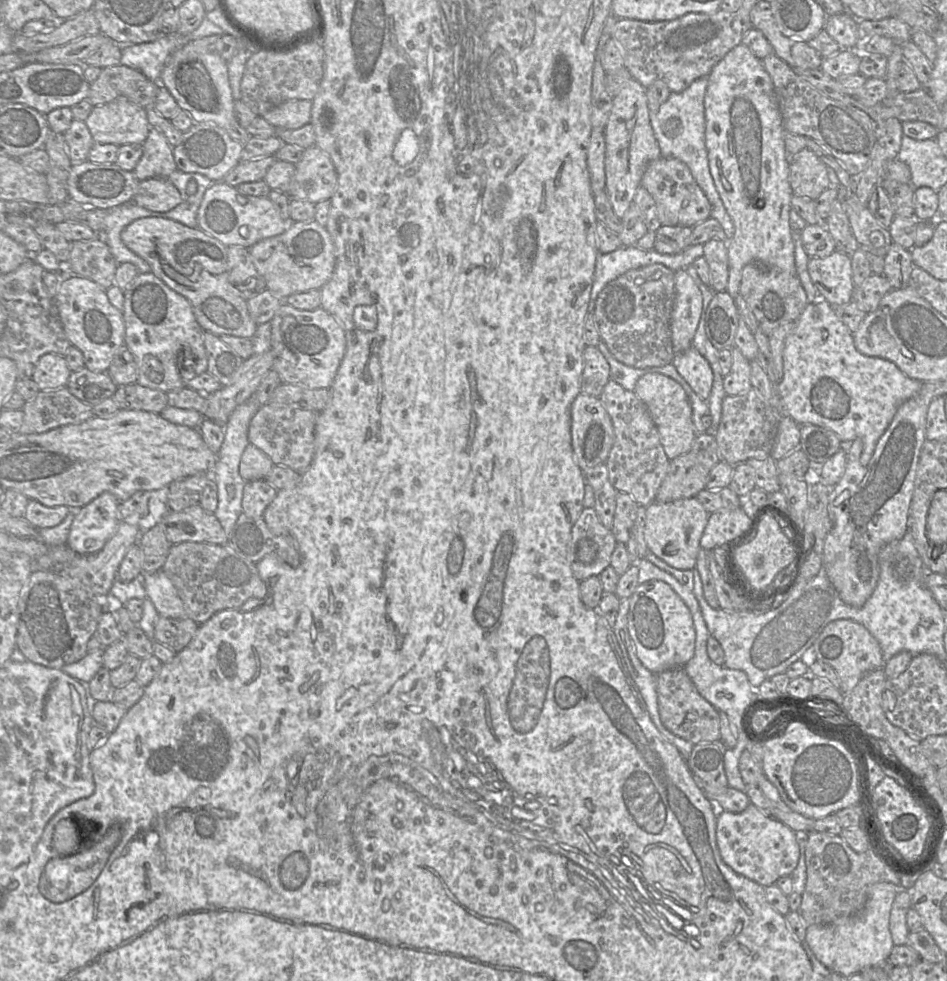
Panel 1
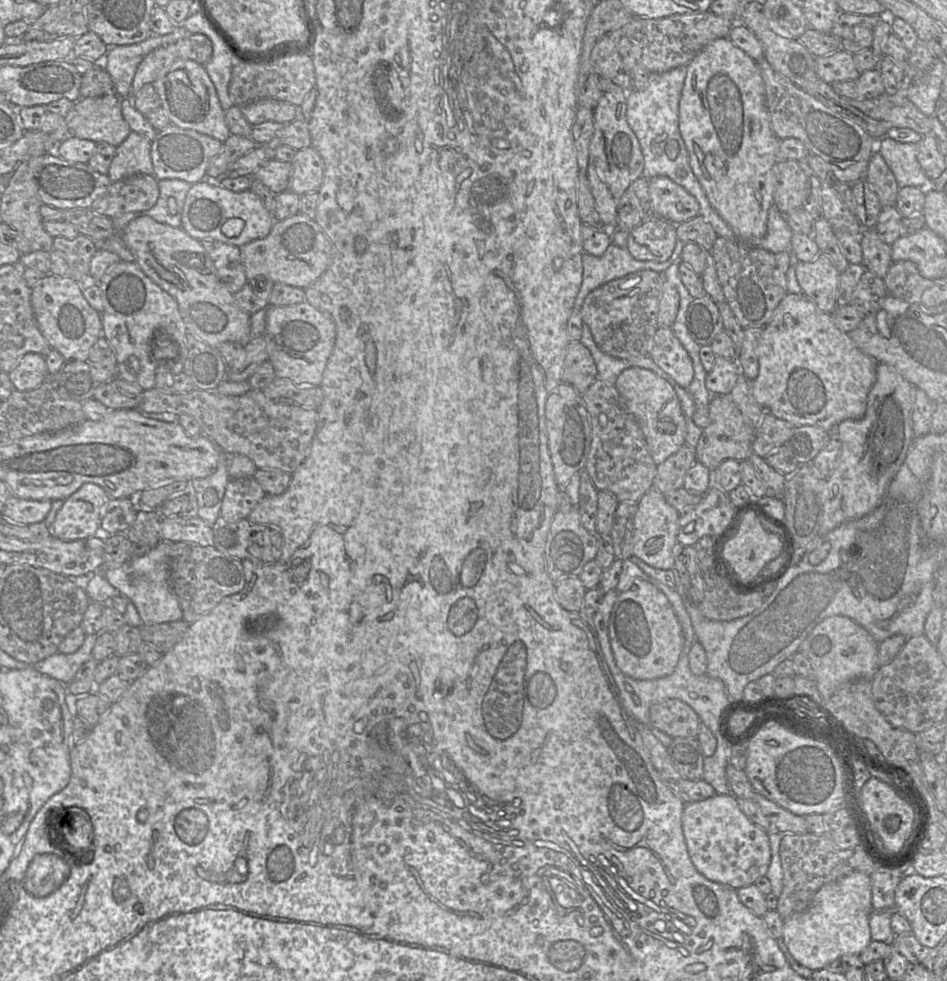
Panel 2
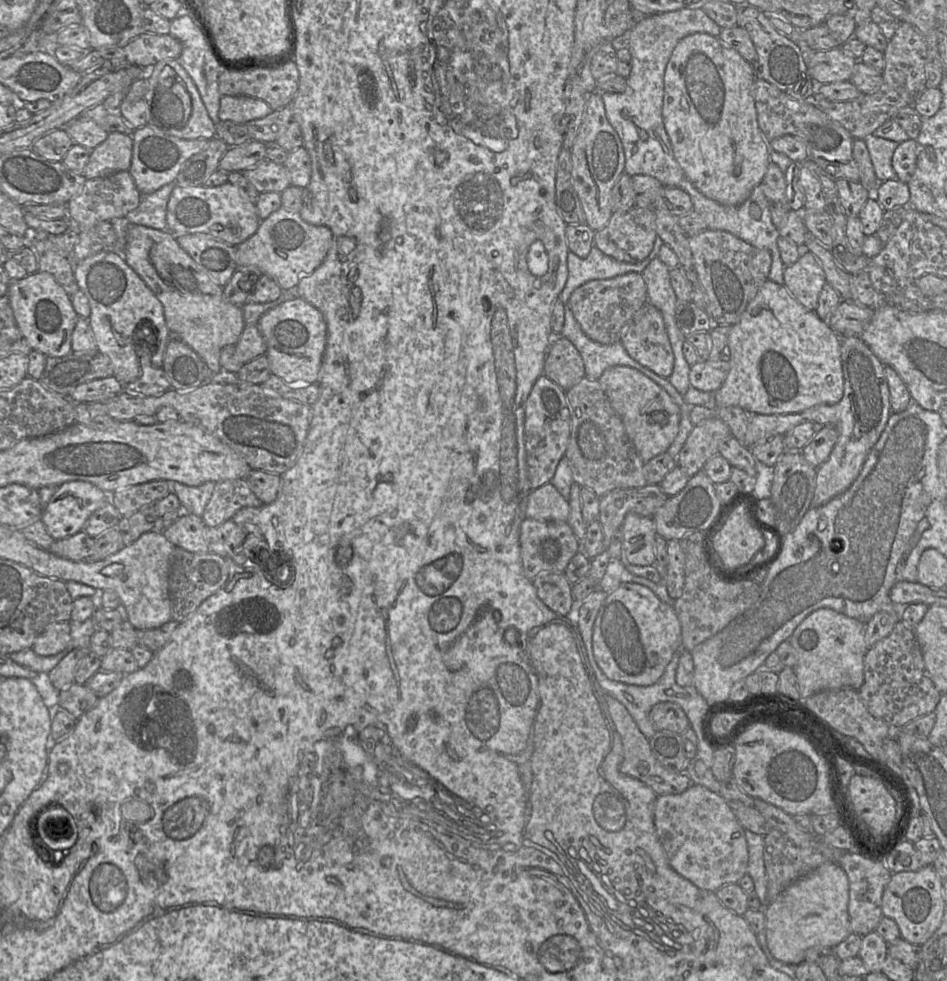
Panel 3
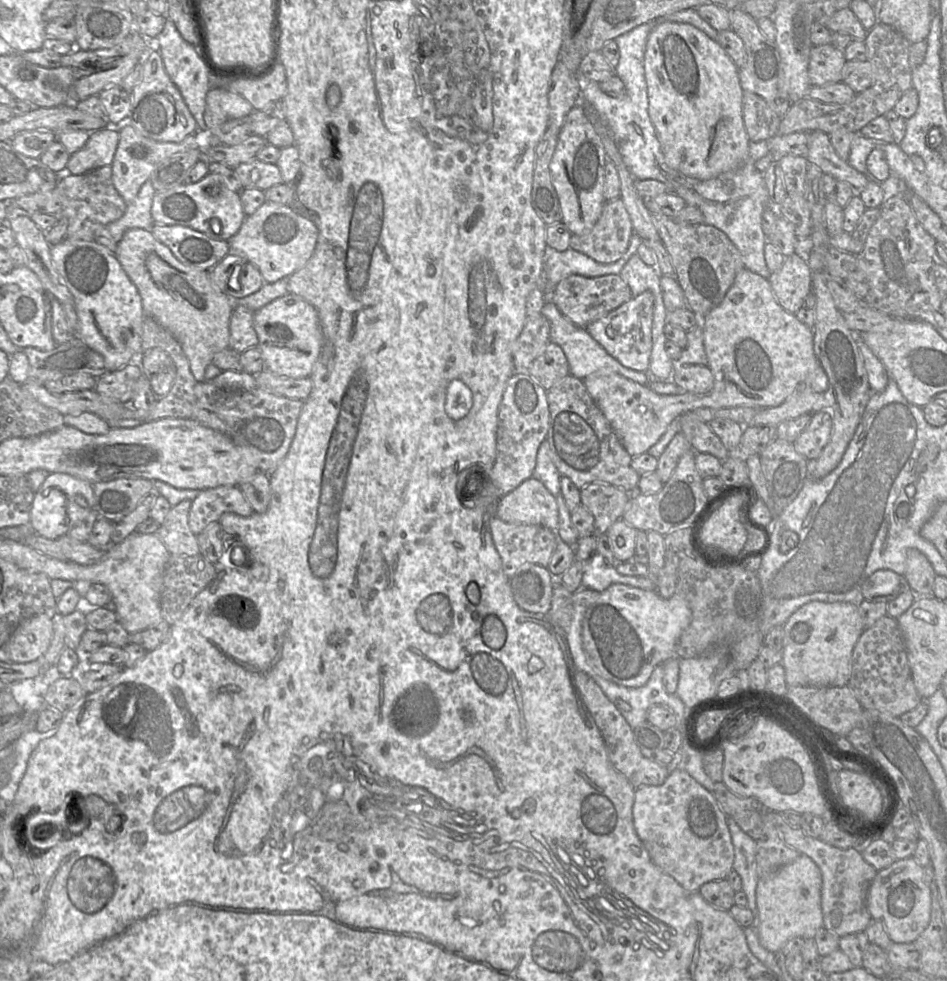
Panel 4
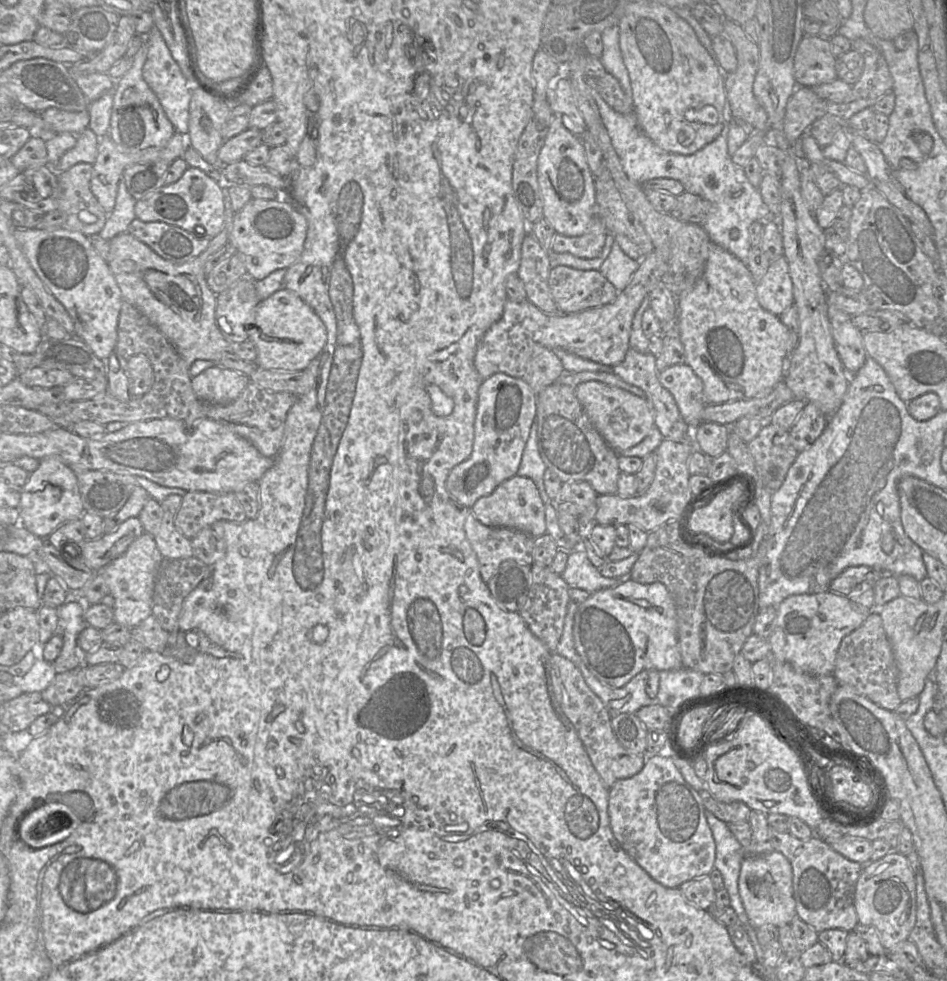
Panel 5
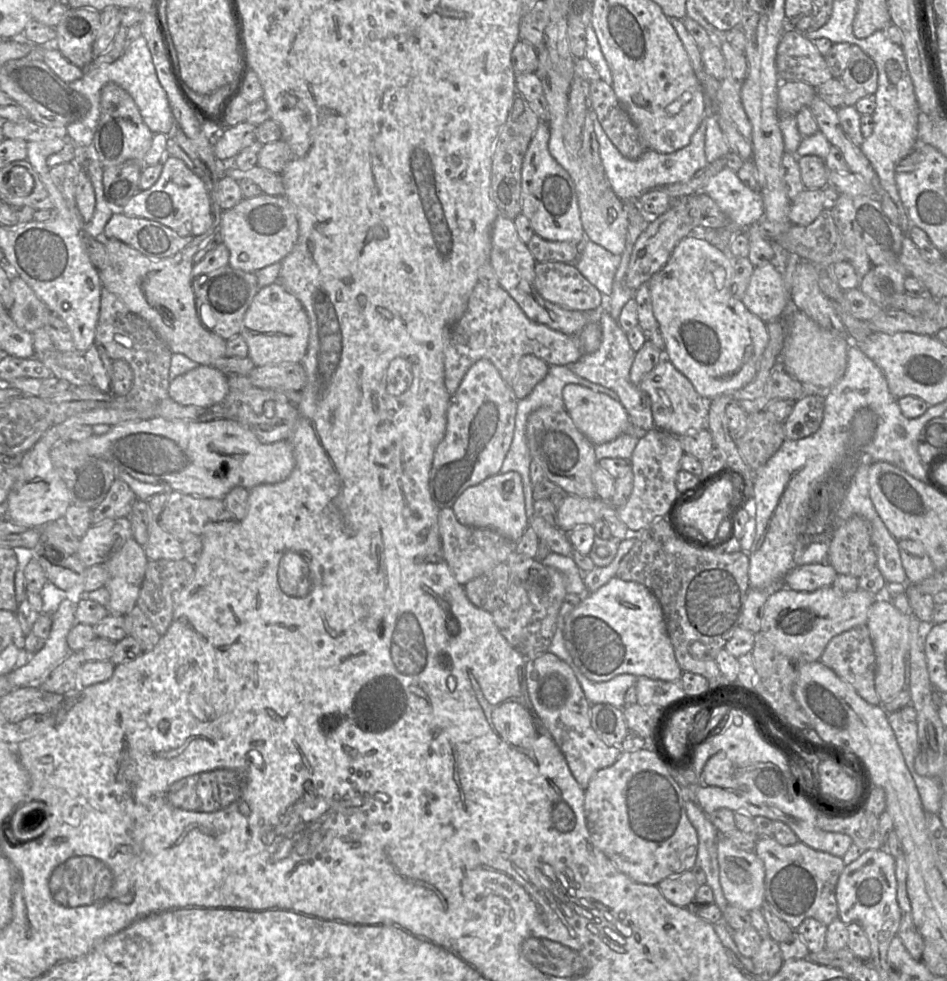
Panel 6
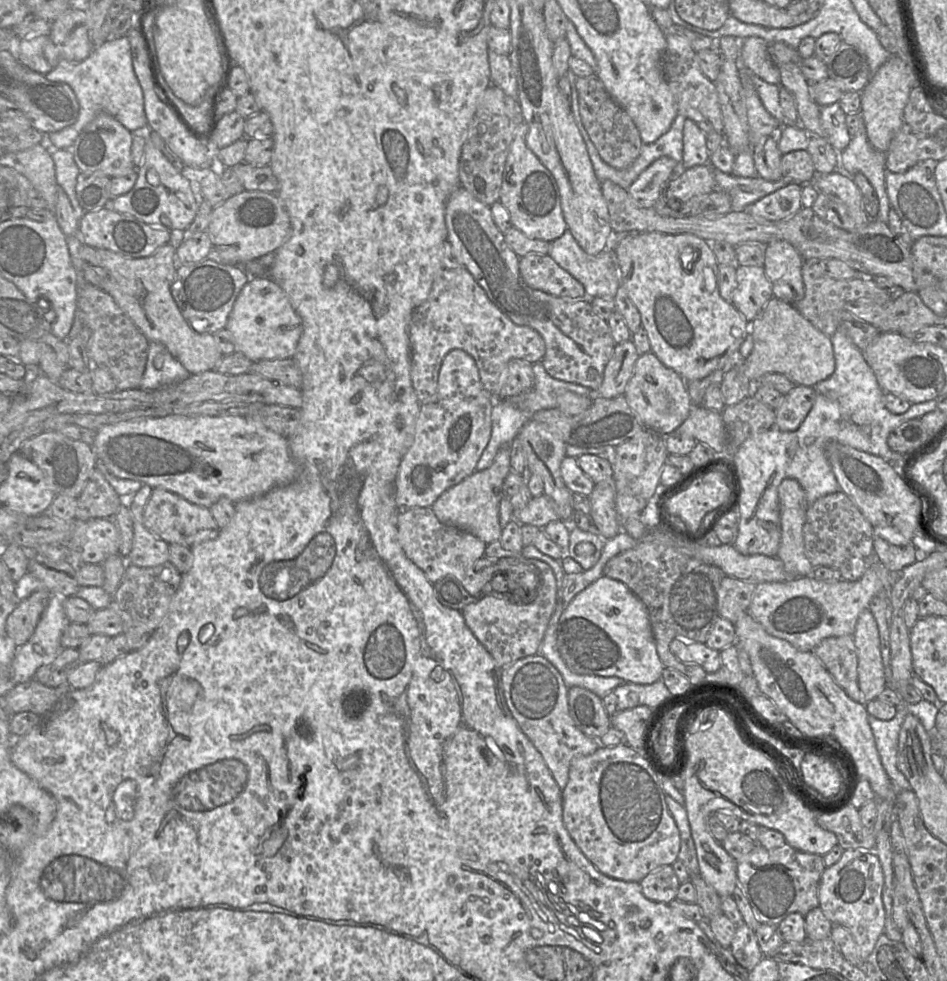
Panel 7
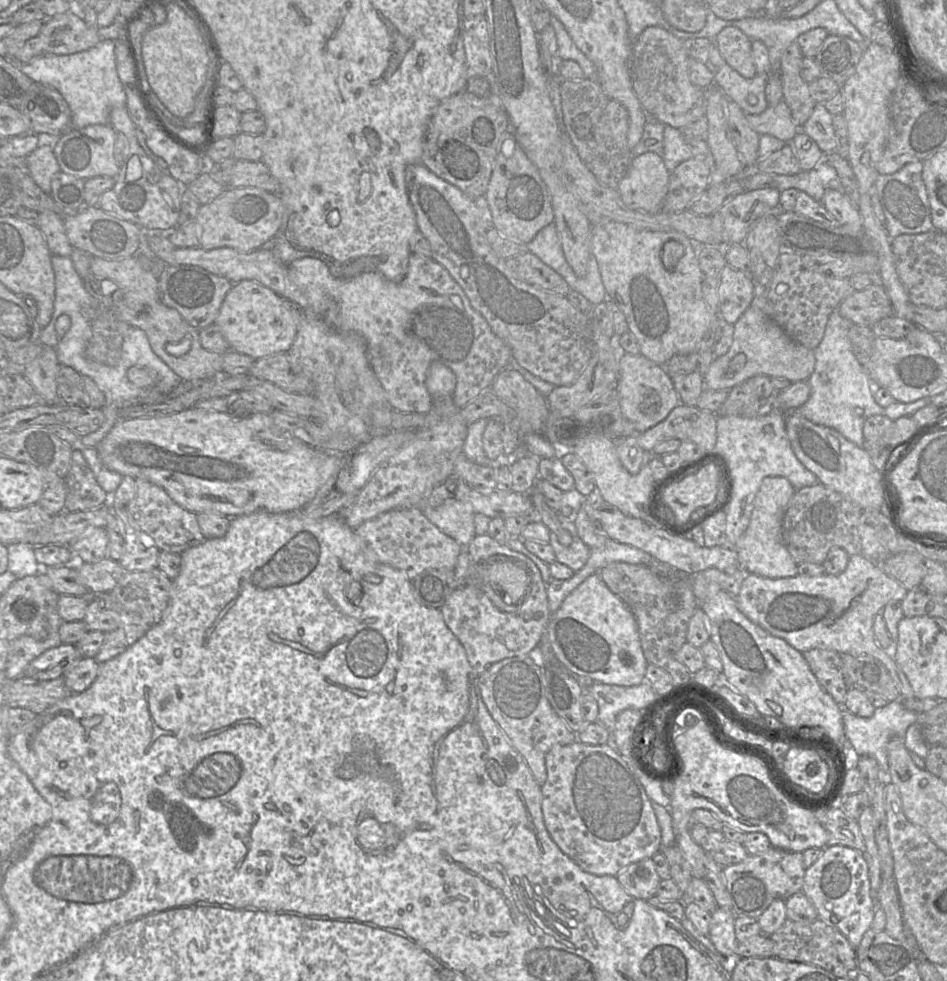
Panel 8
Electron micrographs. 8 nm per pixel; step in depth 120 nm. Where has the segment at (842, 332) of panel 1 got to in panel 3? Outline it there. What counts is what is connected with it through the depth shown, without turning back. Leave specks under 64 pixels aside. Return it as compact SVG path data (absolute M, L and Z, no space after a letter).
M766 280L738 322L728 331L730 368L722 386L713 393L716 407L739 406L751 413L786 414L820 404L836 404L843 397L844 377L839 334L813 310L805 308L784 285Z

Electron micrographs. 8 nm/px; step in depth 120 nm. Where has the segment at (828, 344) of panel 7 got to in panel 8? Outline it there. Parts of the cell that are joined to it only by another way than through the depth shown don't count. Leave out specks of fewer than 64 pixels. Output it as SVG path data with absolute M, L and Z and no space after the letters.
M749 307L733 324L733 327L733 340L728 352L714 360L703 376L706 390L729 390L756 375L785 378L791 383L801 382L807 381L813 373L815 369L814 349L809 349L792 340L780 325L760 309Z

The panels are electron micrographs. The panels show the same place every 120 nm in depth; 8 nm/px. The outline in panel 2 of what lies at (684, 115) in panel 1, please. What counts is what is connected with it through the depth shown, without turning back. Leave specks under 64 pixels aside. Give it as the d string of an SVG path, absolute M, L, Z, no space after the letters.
M678 67L664 73L650 73L644 90L628 91L626 117L643 153L642 176L646 179L657 176L669 177L697 199L700 205L700 215L711 224L718 236L736 238L731 227L711 206L689 163L688 152L679 131L679 102L685 77L686 67Z

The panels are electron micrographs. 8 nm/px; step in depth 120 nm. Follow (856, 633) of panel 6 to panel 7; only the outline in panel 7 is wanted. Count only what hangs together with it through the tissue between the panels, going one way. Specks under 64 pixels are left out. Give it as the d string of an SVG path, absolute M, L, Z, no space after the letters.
M852 635L826 638L811 652L851 699L866 703L858 684L858 654Z

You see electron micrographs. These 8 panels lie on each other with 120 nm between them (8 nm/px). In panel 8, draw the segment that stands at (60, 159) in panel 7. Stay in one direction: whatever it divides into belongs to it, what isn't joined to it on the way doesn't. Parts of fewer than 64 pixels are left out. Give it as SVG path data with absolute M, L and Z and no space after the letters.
M50 145L38 146L26 156L25 171L44 192L49 194L54 176L61 172L53 147Z

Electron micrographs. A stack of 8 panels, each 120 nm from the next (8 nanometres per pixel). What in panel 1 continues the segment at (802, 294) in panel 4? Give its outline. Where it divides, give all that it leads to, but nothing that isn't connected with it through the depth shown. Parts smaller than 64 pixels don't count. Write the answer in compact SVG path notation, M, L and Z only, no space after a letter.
M834 251L825 258L810 257L807 270L820 297L832 306L847 304L853 299L855 286L850 255Z

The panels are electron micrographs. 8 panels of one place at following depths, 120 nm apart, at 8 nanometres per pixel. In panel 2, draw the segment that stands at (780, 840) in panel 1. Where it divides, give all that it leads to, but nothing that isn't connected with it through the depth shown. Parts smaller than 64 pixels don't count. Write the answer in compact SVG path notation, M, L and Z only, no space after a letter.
M732 794L685 803L682 832L688 856L706 879L730 888L754 884L767 873L771 861L770 833L753 824L741 811Z

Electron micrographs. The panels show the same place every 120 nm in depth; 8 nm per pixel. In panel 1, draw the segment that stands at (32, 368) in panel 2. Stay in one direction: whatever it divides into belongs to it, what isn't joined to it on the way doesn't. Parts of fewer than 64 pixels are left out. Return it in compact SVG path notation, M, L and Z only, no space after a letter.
M45 354L40 357L31 380L41 391L65 388L71 373L64 356Z

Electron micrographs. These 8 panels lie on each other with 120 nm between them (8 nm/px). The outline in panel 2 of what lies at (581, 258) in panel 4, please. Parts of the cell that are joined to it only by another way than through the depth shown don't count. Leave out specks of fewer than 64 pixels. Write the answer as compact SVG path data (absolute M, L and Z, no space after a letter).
M678 240L670 259L663 262L635 259L625 248L611 243L601 256L584 253L582 256L583 274L580 290L575 299L575 310L581 308L585 297L596 288L612 280L631 273L651 270L663 273L675 263L679 263L685 243Z

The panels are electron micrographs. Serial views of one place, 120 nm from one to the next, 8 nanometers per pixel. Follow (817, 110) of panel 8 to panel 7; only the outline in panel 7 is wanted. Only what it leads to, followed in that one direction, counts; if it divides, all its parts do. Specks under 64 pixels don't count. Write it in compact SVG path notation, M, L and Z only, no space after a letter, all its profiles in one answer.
M839 103L821 107L823 138L838 152L844 150L851 140L846 126L846 117L847 114L841 109Z

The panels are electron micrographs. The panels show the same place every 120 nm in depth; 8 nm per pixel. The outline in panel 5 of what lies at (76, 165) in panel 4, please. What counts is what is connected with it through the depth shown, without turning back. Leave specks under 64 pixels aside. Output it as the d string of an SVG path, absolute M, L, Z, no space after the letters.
M87 128L77 135L76 145L55 164L54 171L61 173L78 163L93 164L97 158L101 138Z

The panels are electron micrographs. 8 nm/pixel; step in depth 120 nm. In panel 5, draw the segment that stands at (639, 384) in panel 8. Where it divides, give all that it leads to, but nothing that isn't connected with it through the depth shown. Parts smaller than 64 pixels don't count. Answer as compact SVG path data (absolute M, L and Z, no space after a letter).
M686 363L669 366L659 372L659 381L673 395L685 422L699 426L707 403L703 381L692 367Z

